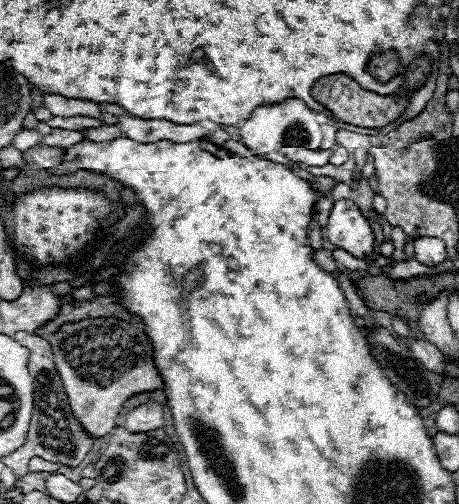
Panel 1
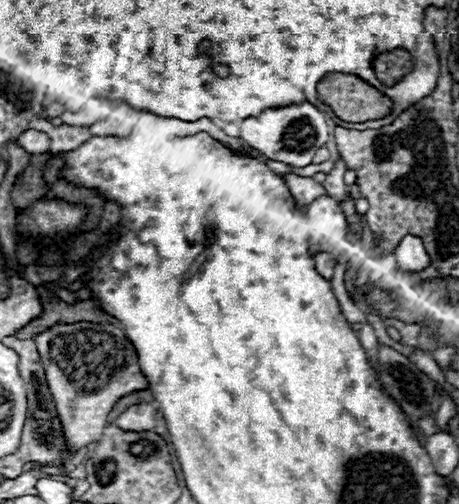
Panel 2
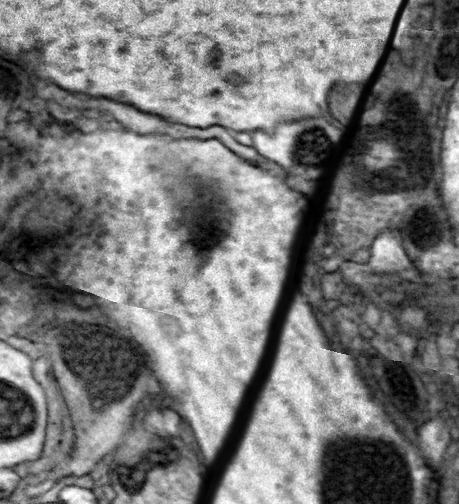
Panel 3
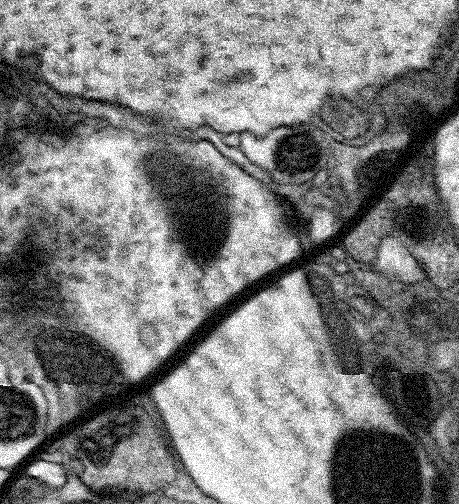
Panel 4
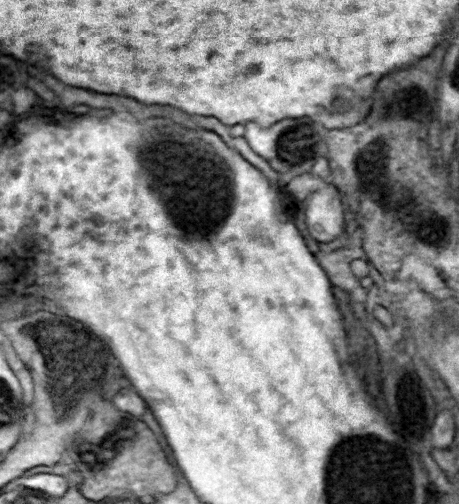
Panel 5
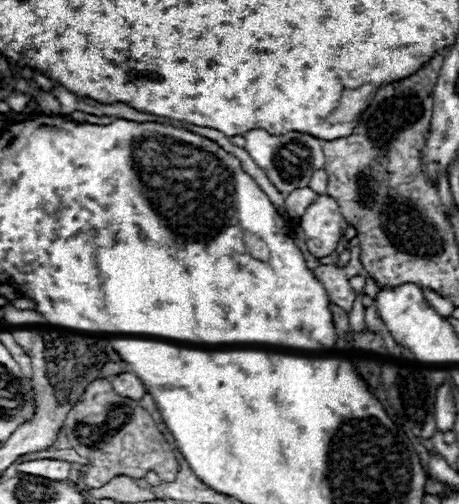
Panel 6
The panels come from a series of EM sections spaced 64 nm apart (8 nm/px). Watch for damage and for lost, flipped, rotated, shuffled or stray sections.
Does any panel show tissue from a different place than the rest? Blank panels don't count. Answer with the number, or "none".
none

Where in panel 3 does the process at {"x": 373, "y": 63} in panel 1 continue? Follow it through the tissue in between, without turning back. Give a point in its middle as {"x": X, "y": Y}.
{"x": 384, "y": 164}

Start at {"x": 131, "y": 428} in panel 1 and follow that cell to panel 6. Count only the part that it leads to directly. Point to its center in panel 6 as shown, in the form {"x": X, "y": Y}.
{"x": 127, "y": 385}

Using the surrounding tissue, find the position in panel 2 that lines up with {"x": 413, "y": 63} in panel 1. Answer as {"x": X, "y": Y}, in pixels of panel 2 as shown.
{"x": 419, "y": 59}

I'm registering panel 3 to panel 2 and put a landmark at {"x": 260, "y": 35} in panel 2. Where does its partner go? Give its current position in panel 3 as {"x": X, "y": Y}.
{"x": 268, "y": 41}

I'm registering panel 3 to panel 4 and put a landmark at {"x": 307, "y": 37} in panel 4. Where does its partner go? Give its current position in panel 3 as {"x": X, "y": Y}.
{"x": 312, "y": 32}

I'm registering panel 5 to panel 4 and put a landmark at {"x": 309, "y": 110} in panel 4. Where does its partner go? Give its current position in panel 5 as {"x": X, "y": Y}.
{"x": 313, "y": 101}

